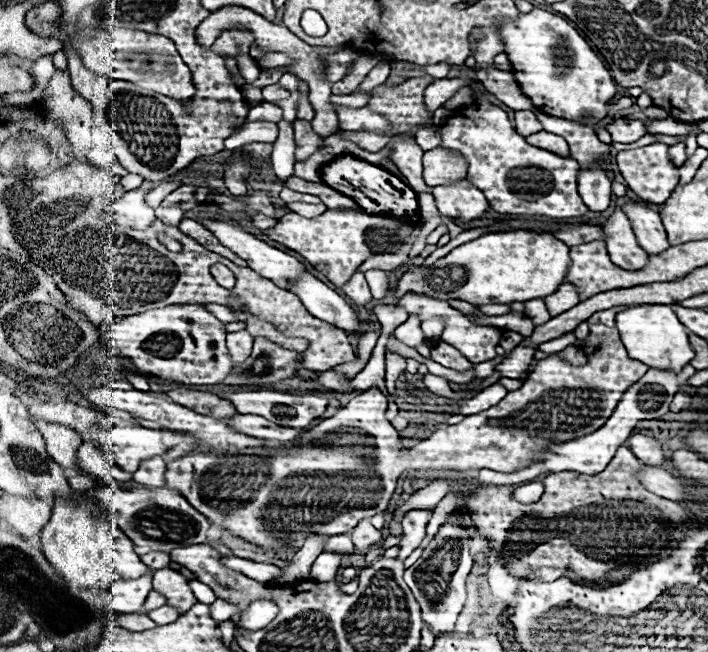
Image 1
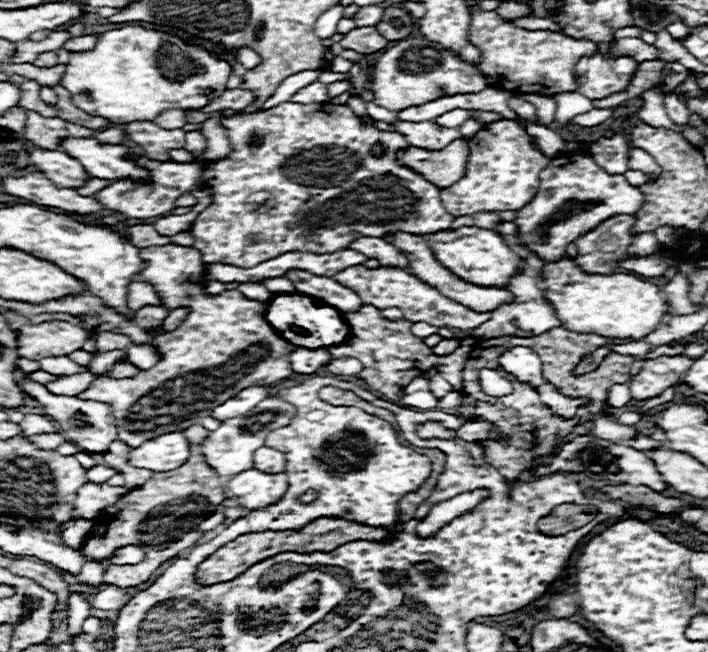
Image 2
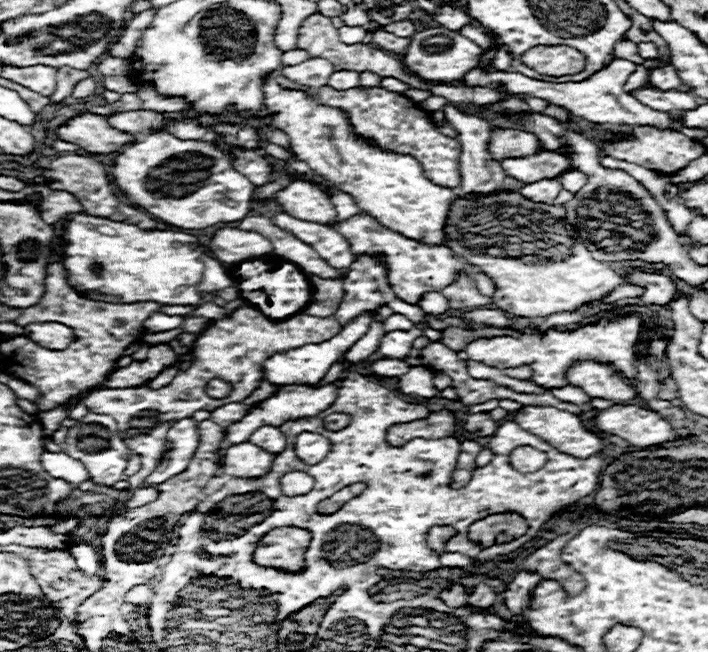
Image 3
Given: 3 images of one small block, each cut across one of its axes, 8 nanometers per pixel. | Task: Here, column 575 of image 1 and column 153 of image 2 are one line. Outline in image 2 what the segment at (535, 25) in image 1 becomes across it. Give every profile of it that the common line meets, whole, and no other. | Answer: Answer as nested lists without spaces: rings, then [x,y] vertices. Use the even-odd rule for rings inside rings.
[[[144,26],[108,30],[98,38],[94,50],[70,56],[60,84],[72,94],[80,110],[114,124],[154,120],[168,108],[200,110],[212,96],[228,90],[226,84],[232,76],[232,64],[226,58],[208,50],[204,44],[186,40],[168,42],[162,34]],[[206,90],[212,92],[206,94]]]

